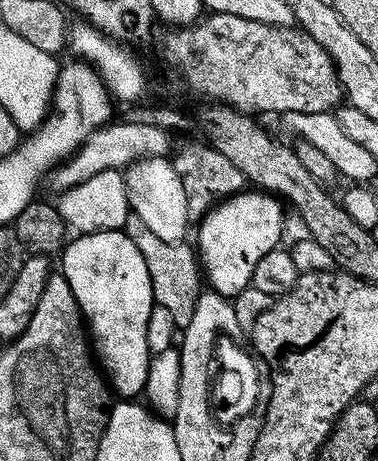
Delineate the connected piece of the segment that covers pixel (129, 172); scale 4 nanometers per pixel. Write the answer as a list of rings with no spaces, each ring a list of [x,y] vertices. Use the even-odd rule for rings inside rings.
[[[167,156],[143,157],[141,161],[133,161],[124,173],[124,182],[131,212],[142,219],[142,223],[146,223],[146,227],[150,227],[158,239],[184,241],[187,238],[190,222],[186,191],[182,191],[182,179]]]

